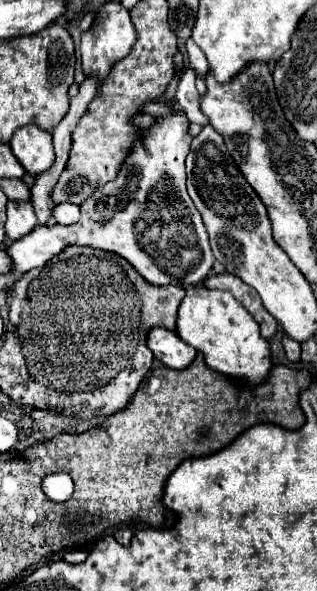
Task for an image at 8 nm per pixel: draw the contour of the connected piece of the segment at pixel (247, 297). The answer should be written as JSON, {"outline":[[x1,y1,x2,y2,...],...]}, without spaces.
{"outline":[[220,273,220,275,208,275,204,285,208,289,224,289,224,291,230,291,252,315,256,315,256,309,254,309,254,301,256,301,256,291,246,285,240,277,236,275,230,275,230,273]]}

